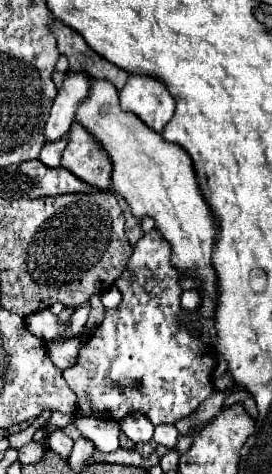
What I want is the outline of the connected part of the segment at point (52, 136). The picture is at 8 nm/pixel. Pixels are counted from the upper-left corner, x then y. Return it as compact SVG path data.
M73 71L67 73L67 79L53 101L51 115L43 129L45 143L55 143L63 135L67 135L69 125L73 123L75 109L87 95L87 89L89 89L87 73L73 73Z

